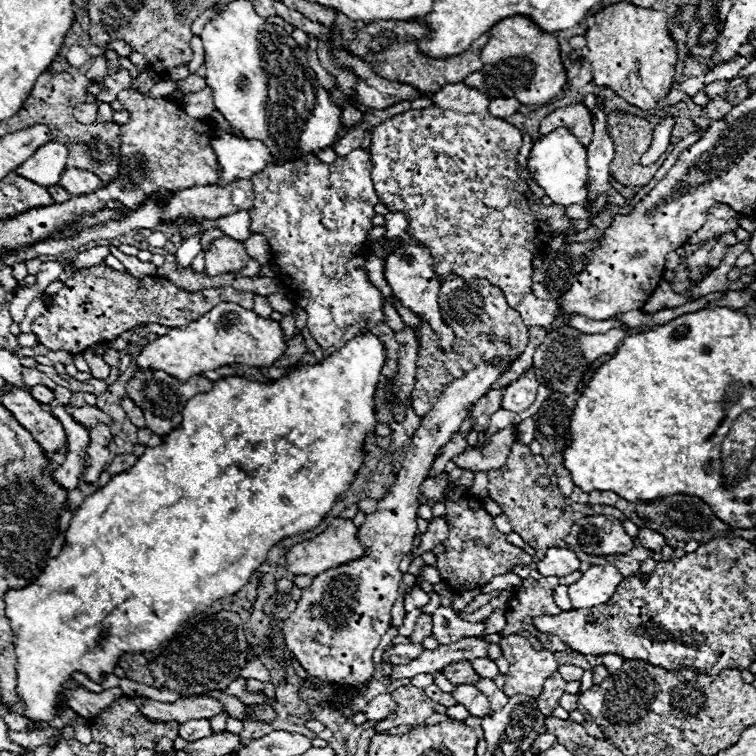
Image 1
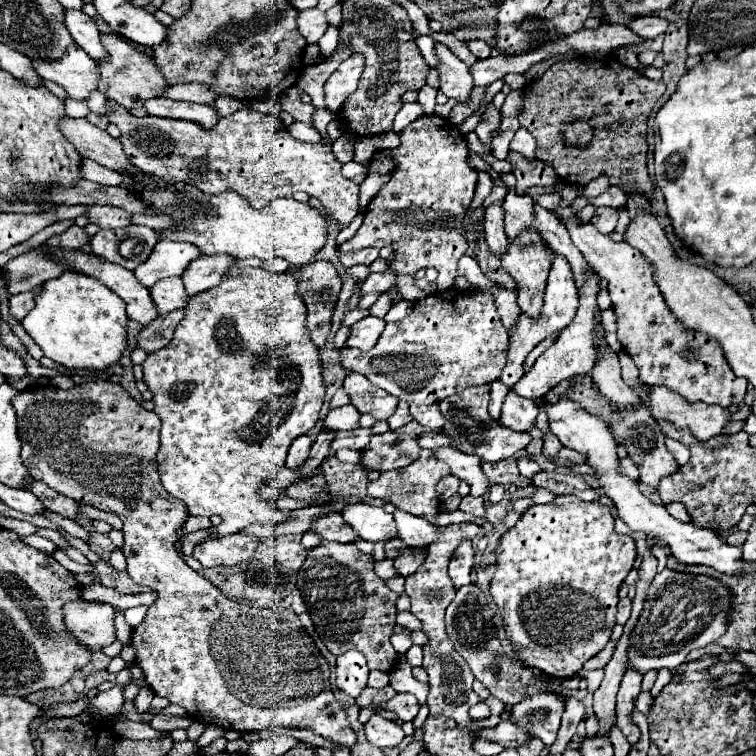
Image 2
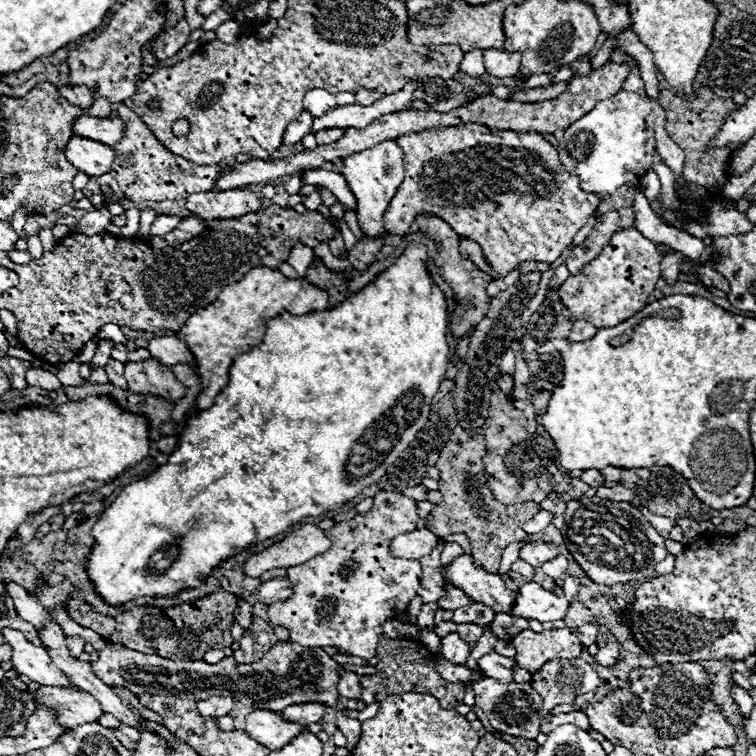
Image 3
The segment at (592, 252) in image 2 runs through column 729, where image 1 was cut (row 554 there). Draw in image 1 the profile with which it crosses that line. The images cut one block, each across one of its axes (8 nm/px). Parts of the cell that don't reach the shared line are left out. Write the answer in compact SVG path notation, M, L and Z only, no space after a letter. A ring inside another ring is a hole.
M496 358L488 360L468 370L462 378L456 378L442 390L440 398L428 416L422 418L420 428L412 436L396 484L380 500L380 510L366 514L364 524L358 528L358 540L368 548L368 556L364 556L364 560L350 560L340 568L332 568L316 576L314 582L302 590L298 608L288 620L284 620L282 634L286 648L312 678L342 686L356 686L372 678L372 652L390 628L390 610L398 598L398 588L402 582L402 572L398 566L402 558L412 552L414 538L418 536L416 520L420 508L420 484L428 478L438 450L468 418L472 406L502 376L498 364L500 360Z

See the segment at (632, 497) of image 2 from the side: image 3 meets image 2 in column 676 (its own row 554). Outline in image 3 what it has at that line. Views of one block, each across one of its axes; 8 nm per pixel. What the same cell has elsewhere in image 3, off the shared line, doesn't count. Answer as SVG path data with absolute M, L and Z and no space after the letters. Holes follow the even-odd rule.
M530 542L520 550L520 558L528 564L532 564L534 568L540 568L544 562L550 562L558 556L558 548L548 544L548 542Z

